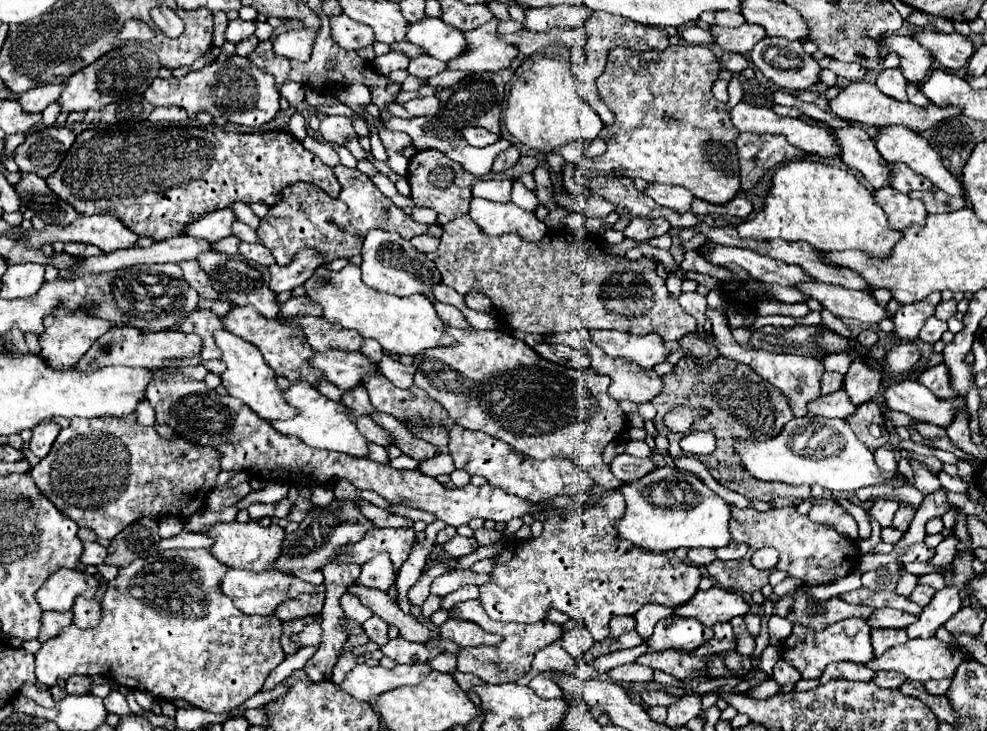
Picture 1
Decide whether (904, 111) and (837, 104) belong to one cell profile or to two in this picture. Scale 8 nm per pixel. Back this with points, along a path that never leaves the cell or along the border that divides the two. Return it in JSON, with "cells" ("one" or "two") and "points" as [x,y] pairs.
{"cells":"one","points":[[871,116]]}

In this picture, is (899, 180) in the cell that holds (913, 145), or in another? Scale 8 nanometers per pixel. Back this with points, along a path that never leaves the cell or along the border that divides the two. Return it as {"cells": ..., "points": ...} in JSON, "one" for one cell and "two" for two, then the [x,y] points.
{"cells":"two","points":[[889,163],[906,164],[915,172],[918,172],[919,174],[926,176],[931,182],[933,182],[933,184],[936,186],[936,189]]}

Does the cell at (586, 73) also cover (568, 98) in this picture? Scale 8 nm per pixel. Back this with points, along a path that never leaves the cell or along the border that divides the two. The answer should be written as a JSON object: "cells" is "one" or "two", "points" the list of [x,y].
{"cells":"two","points":[[572,65],[571,70],[576,82],[577,92],[597,112],[599,118],[603,121],[604,127]]}

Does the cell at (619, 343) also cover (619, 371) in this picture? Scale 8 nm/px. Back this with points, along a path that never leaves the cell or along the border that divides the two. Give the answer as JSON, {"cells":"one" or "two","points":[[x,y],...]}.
{"cells":"two","points":[[593,344],[596,344],[612,359],[623,359],[626,360],[626,363],[635,363],[646,371],[653,369]]}

